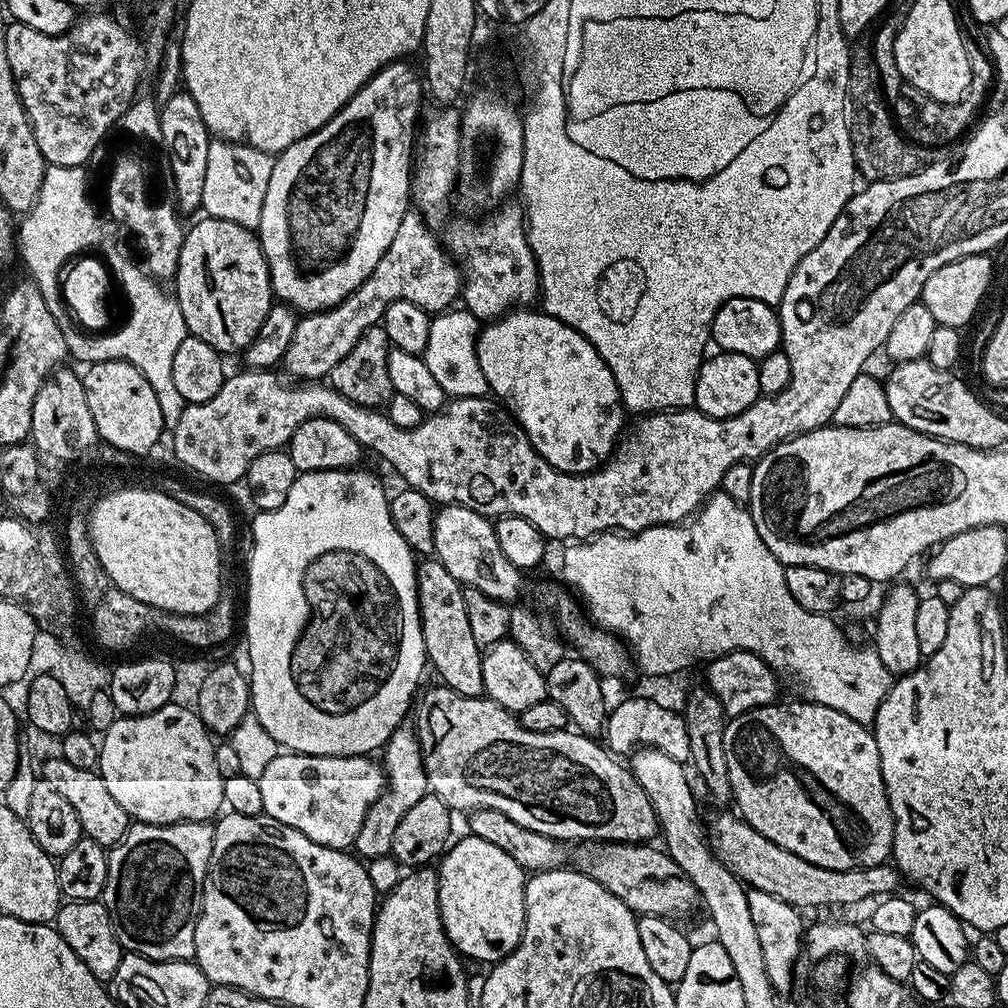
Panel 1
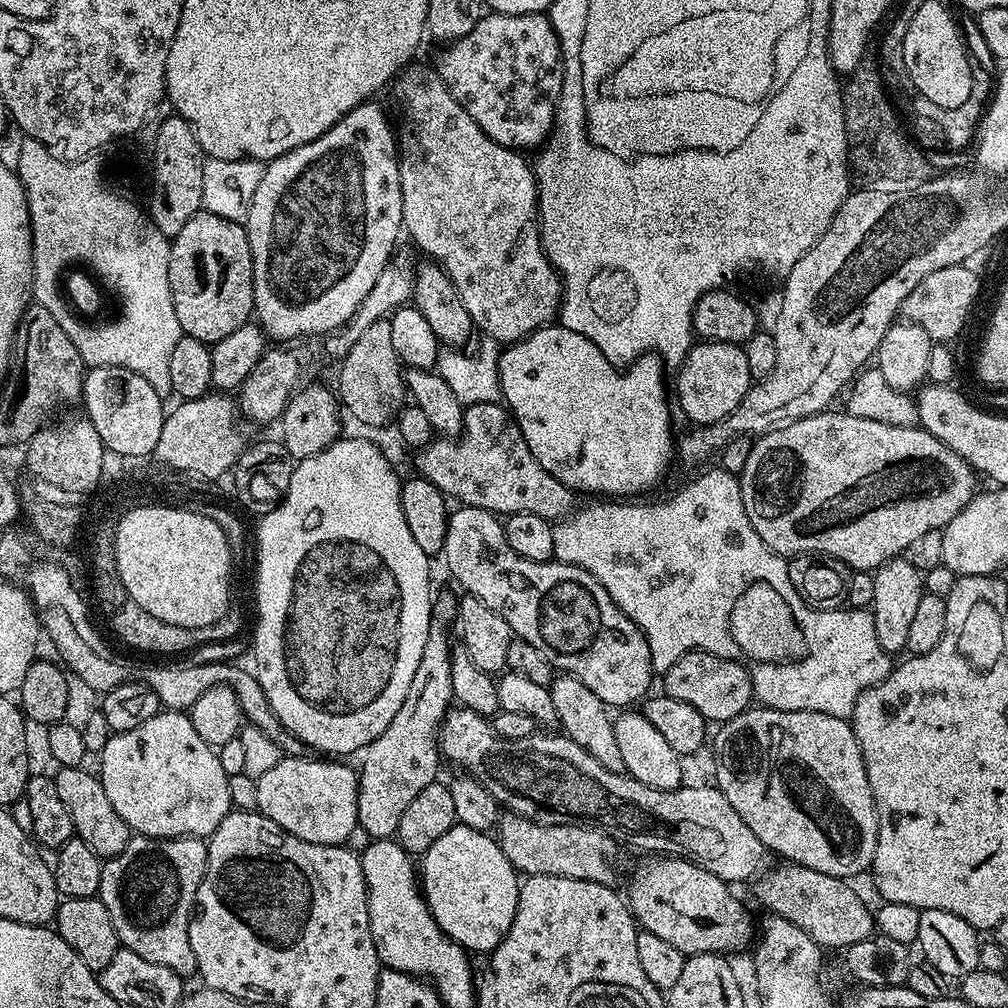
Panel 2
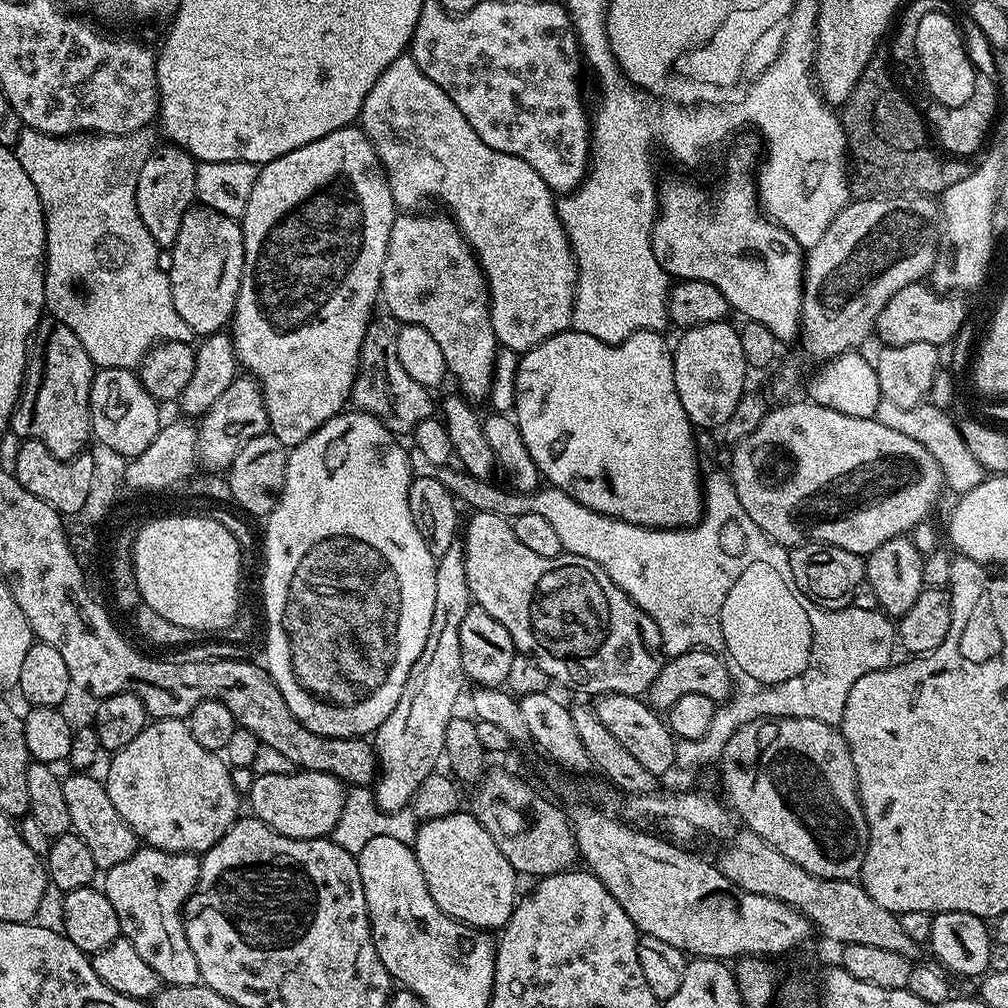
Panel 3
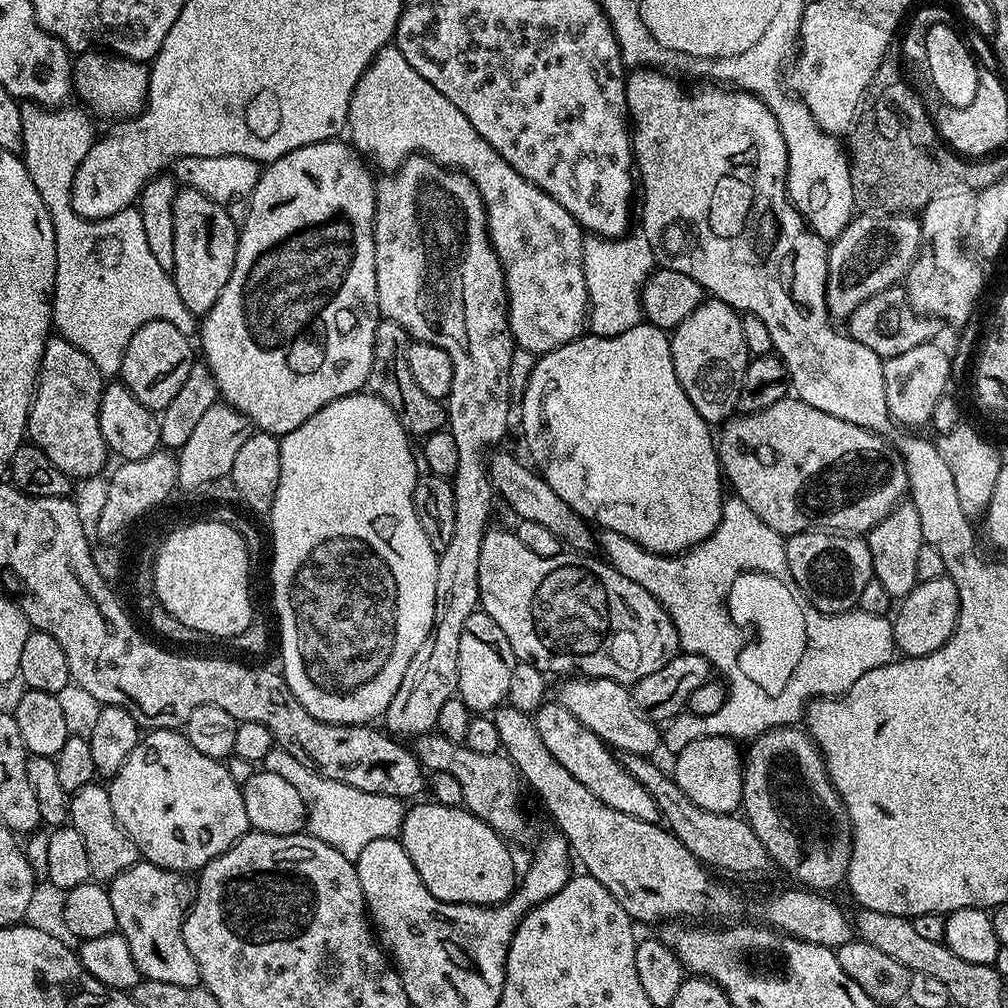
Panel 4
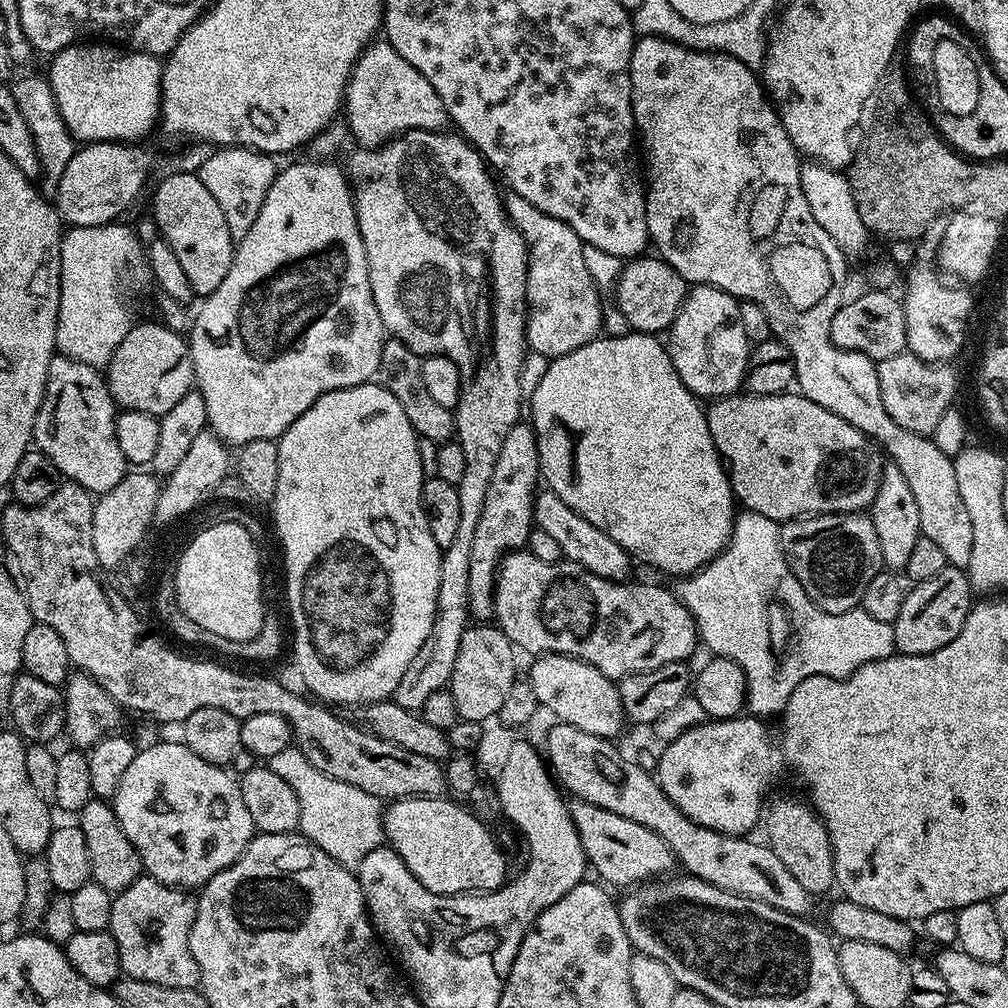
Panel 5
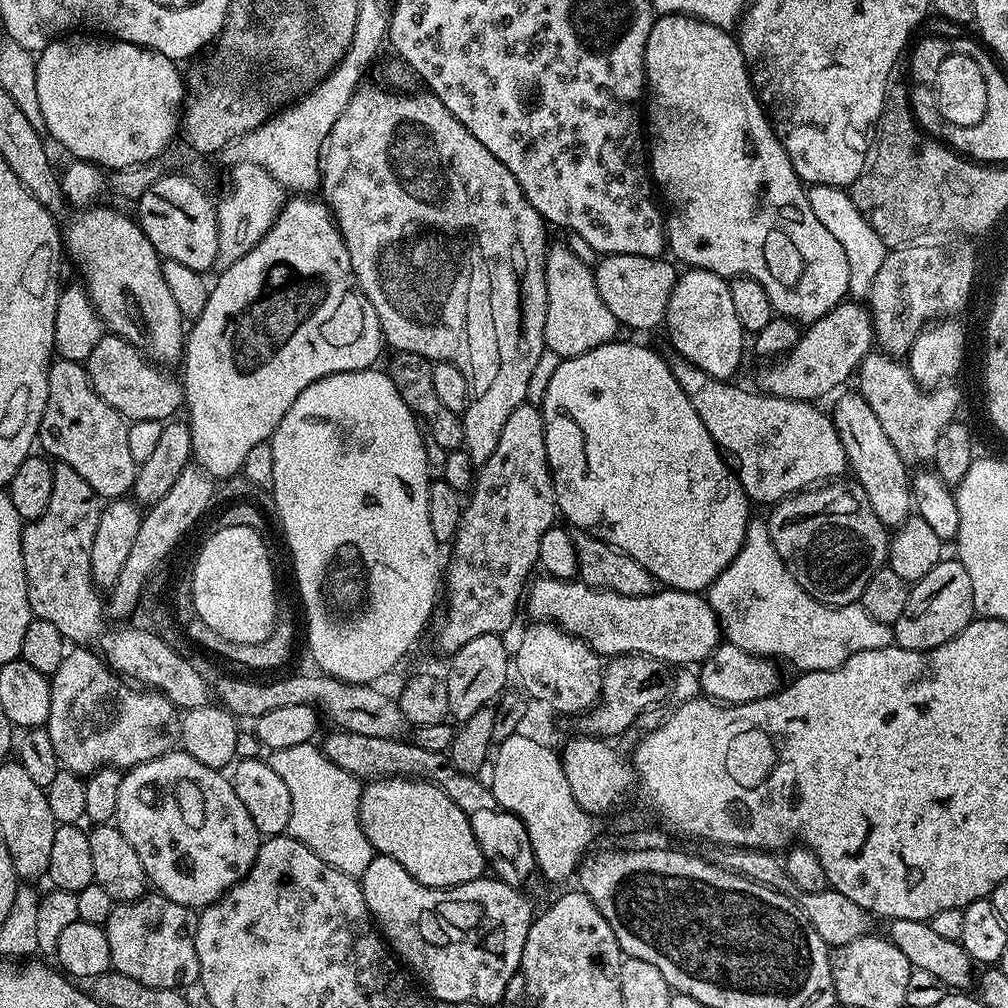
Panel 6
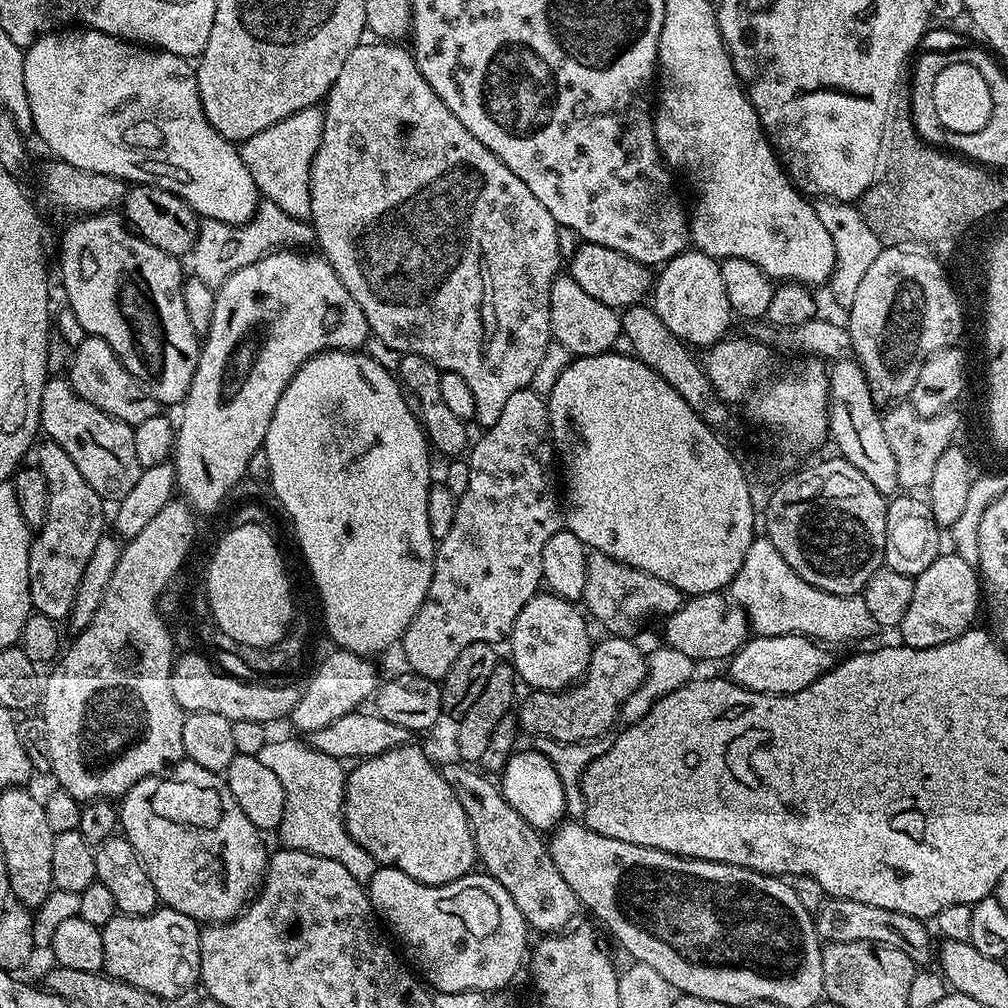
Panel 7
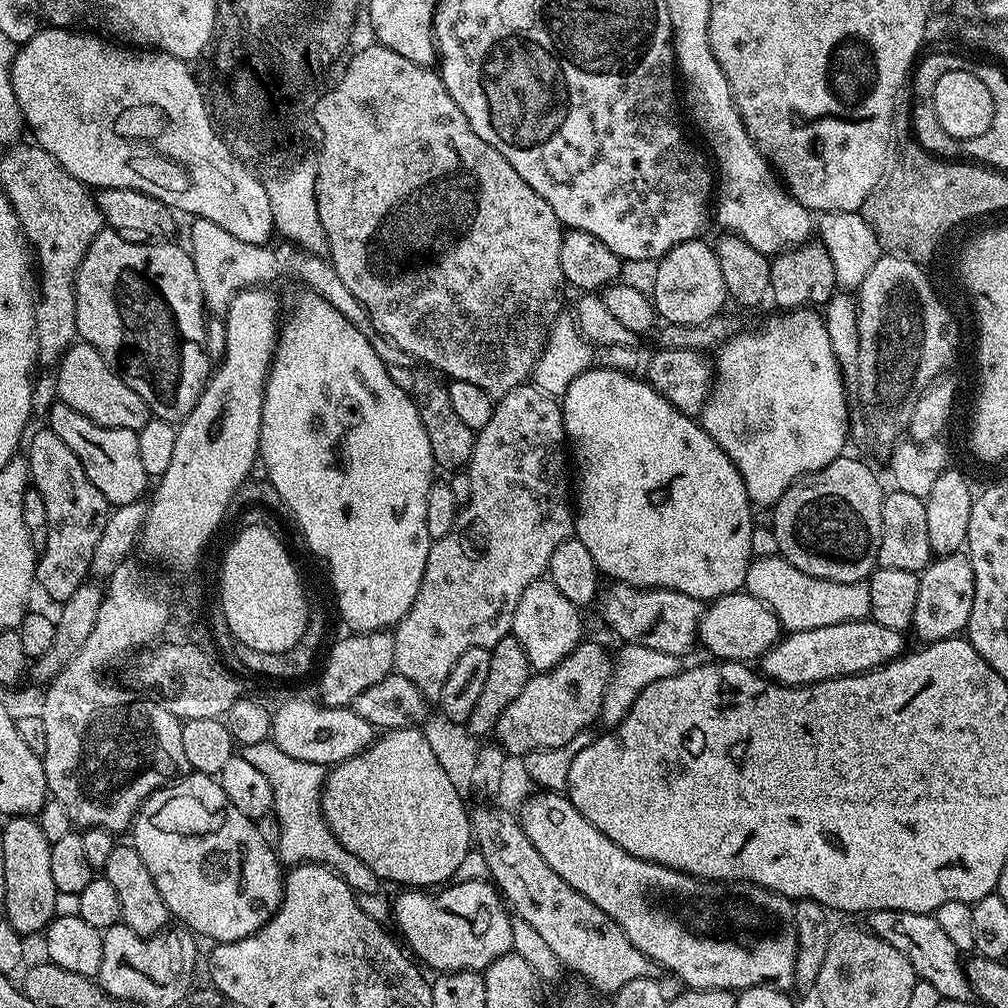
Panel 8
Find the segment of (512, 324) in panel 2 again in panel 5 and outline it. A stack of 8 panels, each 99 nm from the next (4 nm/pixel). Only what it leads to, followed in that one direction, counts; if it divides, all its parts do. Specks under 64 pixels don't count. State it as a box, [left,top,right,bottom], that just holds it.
[342,38,606,358]

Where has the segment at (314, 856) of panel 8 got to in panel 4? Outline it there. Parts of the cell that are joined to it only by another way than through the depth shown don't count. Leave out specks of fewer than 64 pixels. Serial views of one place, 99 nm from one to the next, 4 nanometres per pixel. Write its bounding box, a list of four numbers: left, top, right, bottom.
[262,746,406,862]

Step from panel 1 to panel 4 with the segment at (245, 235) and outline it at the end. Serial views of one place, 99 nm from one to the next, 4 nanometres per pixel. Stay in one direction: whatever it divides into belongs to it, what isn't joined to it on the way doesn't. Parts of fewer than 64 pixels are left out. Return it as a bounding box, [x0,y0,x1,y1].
[171,186,237,318]

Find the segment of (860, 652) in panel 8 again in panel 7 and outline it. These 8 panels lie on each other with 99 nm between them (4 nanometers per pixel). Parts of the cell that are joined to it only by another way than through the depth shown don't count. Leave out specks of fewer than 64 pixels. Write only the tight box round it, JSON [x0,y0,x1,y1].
[727,634,834,696]

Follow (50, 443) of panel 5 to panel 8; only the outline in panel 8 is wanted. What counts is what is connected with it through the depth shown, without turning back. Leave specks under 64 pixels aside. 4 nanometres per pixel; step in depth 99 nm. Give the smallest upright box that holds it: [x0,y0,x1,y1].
[47,402,150,506]

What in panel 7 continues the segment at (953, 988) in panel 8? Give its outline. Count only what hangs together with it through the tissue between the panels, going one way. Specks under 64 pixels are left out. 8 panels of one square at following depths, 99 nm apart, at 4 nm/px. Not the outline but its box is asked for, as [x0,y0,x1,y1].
[815,898,934,966]

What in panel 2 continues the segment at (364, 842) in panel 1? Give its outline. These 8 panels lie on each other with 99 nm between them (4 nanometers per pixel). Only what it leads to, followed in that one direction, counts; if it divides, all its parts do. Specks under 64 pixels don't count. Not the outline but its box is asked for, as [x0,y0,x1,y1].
[357,592,457,840]

